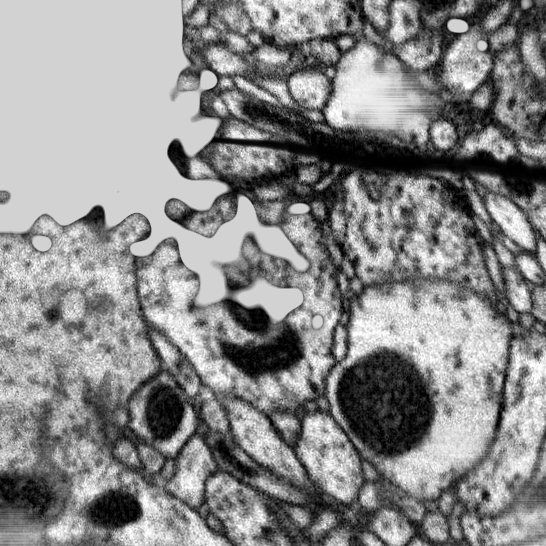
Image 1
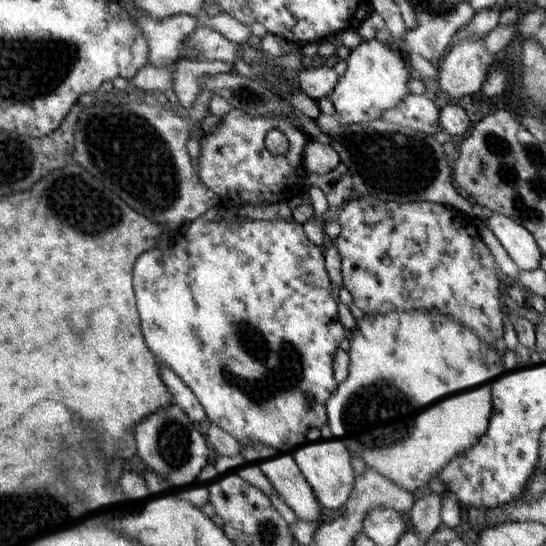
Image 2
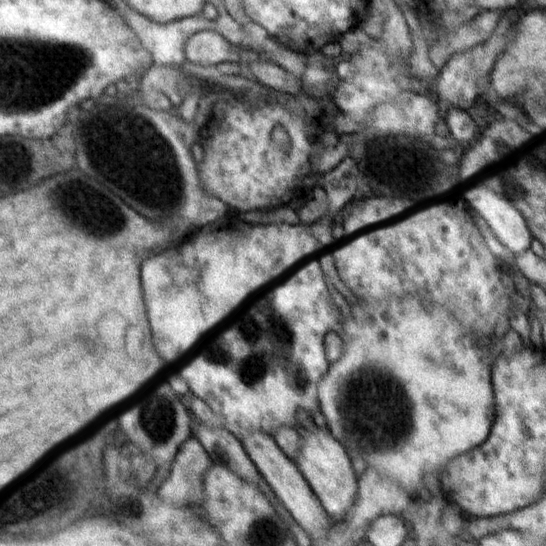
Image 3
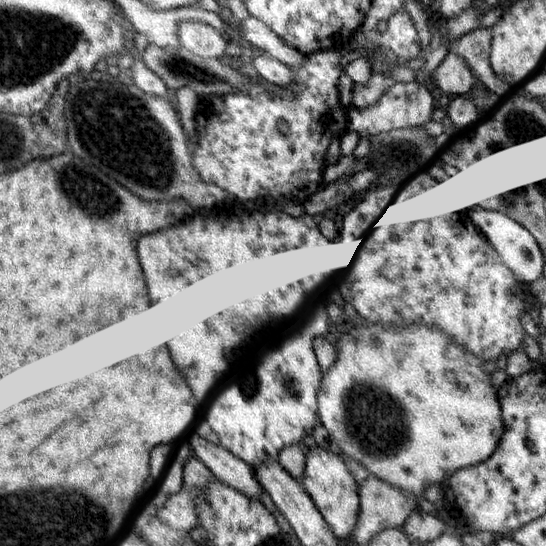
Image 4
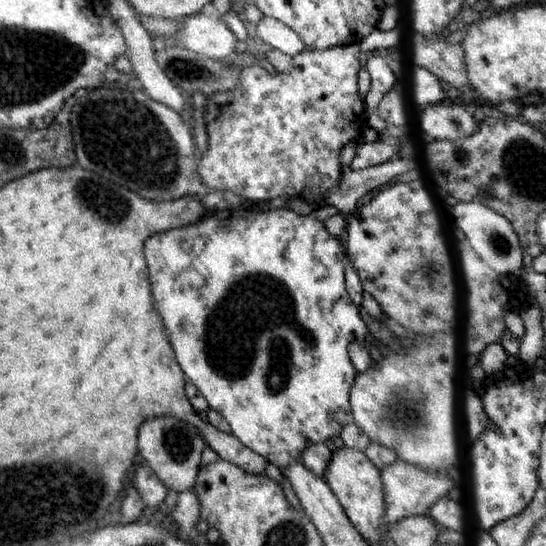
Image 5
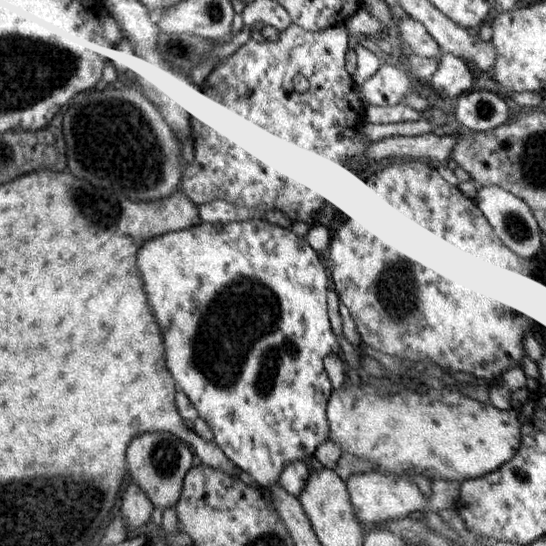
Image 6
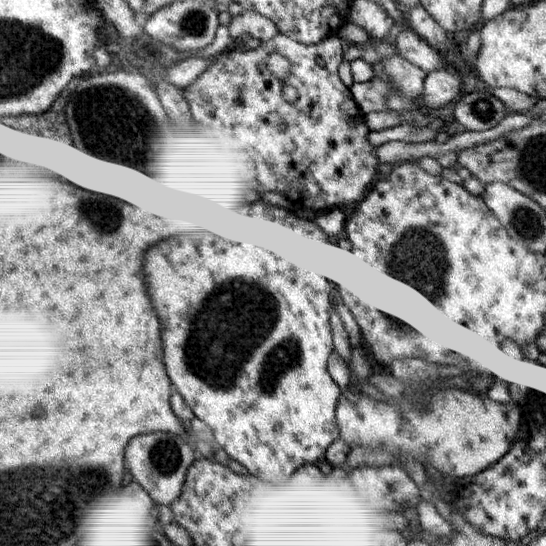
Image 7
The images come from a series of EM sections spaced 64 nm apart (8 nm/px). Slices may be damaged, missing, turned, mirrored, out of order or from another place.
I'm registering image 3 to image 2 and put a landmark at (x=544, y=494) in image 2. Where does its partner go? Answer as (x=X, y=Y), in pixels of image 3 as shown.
(x=545, y=503)

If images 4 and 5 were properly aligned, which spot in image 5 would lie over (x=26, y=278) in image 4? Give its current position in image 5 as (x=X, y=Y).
(x=28, y=283)

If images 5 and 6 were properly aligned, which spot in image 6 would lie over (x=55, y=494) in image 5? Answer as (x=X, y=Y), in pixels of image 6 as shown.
(x=48, y=514)

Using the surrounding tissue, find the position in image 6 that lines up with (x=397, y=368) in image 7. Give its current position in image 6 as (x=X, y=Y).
(x=391, y=370)

